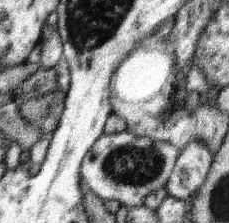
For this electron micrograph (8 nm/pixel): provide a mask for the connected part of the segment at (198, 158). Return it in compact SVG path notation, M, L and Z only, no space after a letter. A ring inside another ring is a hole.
M190 141L180 148L180 156L165 188L171 196L186 201L203 185L212 163L213 154L204 141Z

